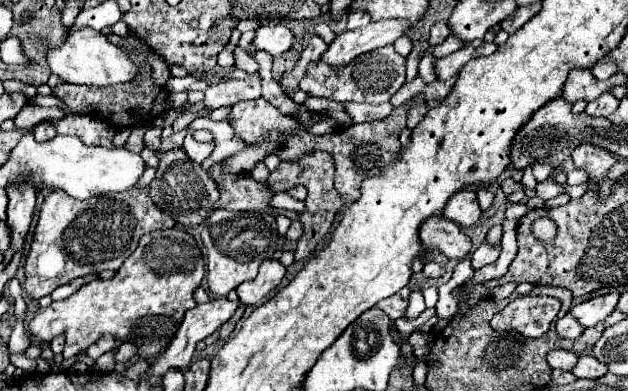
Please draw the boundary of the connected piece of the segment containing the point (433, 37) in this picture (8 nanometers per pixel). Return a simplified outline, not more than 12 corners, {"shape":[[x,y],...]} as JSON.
{"shape":[[437,23],[429,31],[429,43],[439,45],[449,35],[447,23]]}

